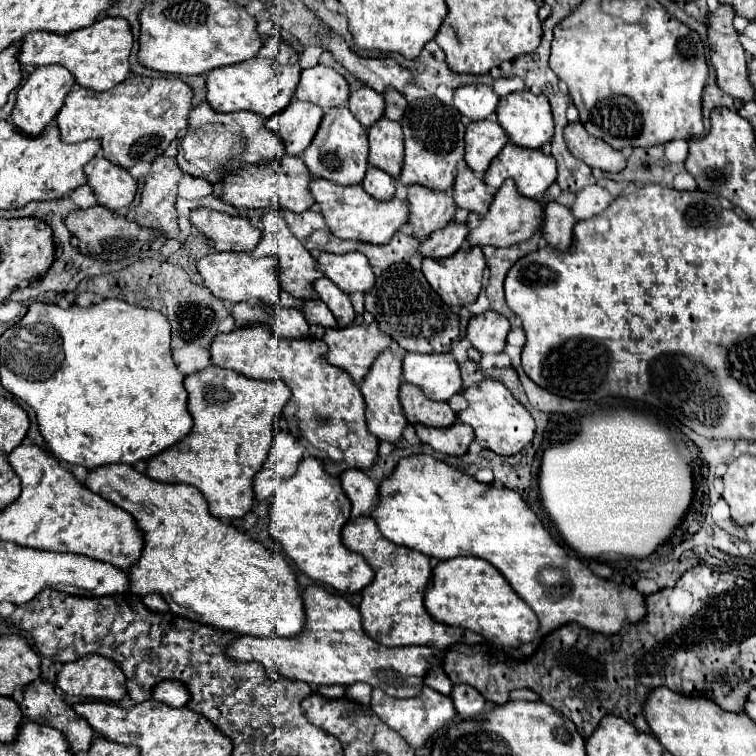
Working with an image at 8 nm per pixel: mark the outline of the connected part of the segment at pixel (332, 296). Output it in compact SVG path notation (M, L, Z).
M321 277L315 281L313 289L317 291L319 299L329 307L329 311L335 315L337 323L341 327L347 327L353 323L355 319L355 311L351 307L351 301L349 301L349 295L343 293L335 283L331 283L327 277Z

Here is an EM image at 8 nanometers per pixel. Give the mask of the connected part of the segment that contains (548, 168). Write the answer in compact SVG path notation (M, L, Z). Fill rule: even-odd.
M507 143L491 161L485 173L485 183L499 189L505 179L513 179L519 193L525 197L541 199L545 189L557 179L555 159L545 155L541 149L523 149Z

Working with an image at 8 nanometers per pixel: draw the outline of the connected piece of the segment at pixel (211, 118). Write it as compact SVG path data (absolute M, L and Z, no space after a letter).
M207 101L191 109L189 129L183 141L179 139L177 143L179 143L177 155L179 167L193 177L207 179L209 183L219 183L223 173L231 171L231 167L237 169L243 163L267 163L275 157L285 155L281 137L267 129L265 119L261 115L255 115L251 111L217 113L211 109Z

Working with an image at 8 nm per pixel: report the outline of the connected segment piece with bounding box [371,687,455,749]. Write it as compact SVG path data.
M429 687L423 689L423 695L417 695L411 699L393 699L385 695L381 689L375 689L371 697L371 709L383 723L387 723L393 731L397 731L413 749L419 749L439 727L443 727L447 721L455 717L455 707L451 697L439 695Z

